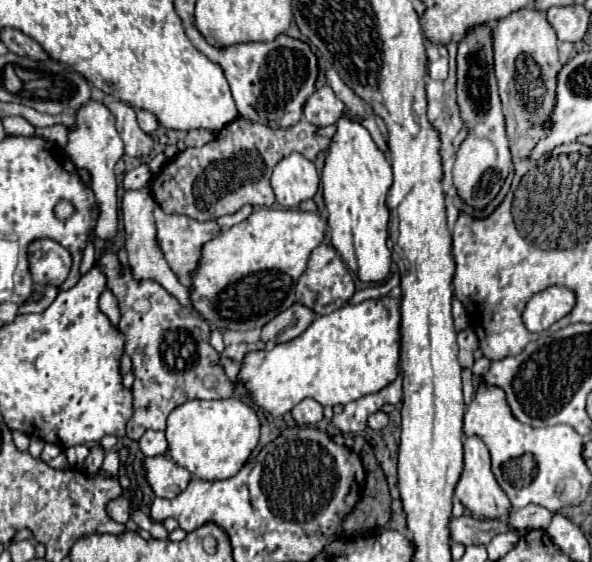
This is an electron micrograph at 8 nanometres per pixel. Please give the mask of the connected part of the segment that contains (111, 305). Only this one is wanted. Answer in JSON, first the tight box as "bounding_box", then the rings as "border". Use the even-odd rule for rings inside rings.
{"bounding_box":[100,288,120,326],"border":[[[108,288],[100,294],[100,310],[110,318],[110,322],[112,322],[114,326],[118,326],[118,318],[120,318],[118,300],[114,298],[114,294],[112,294]]]}

